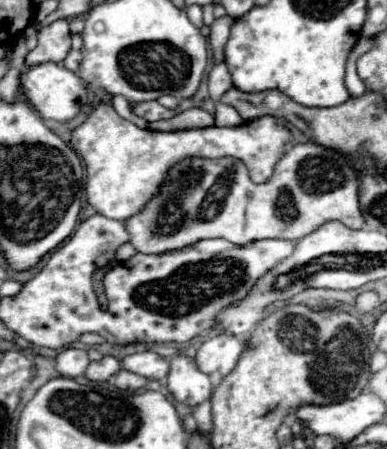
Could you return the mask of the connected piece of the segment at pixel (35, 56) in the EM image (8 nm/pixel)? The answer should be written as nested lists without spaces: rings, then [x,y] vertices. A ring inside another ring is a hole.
[[[57,20],[39,30],[37,48],[31,50],[25,58],[27,66],[43,64],[43,62],[63,62],[65,54],[71,50],[71,30],[67,20]]]

